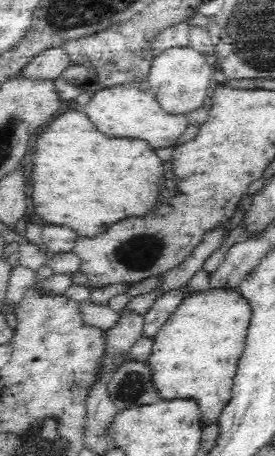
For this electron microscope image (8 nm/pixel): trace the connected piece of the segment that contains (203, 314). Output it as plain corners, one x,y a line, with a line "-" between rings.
209,289
193,293
176,308
159,333
153,338
150,354
145,364
151,373
151,381
161,400
191,399
199,408
199,423
213,425
231,397
231,381
237,369
237,363
243,353
251,308
234,289

